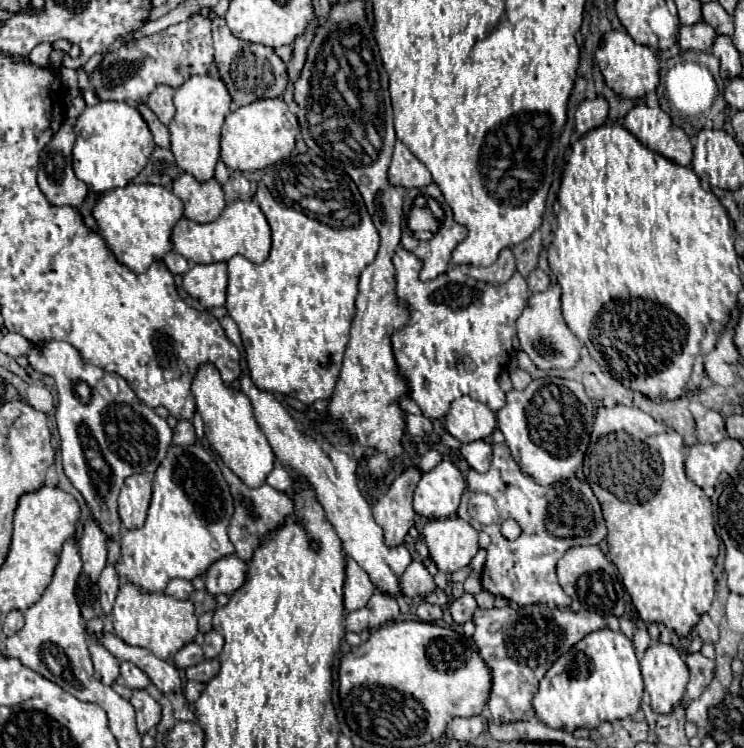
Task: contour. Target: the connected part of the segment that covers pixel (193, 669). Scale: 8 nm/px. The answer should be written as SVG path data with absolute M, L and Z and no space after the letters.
M214 658L214 660L204 660L204 662L196 664L196 666L190 666L190 668L186 670L186 678L206 684L206 682L212 680L218 672L220 672L220 662Z

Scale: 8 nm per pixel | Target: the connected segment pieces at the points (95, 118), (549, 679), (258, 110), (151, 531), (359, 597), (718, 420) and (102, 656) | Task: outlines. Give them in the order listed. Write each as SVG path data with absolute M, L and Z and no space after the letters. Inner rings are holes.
M98 102L96 106L88 106L74 124L74 134L76 134L76 142L72 148L72 168L78 180L82 180L88 188L92 188L94 192L108 192L114 188L124 188L126 184L132 182L132 178L138 176L138 172L146 166L152 150L154 150L154 142L152 142L152 134L146 126L146 122L142 120L140 112L128 104L128 102Z
M602 628L574 644L552 664L540 680L540 690L532 706L544 724L574 732L576 728L596 728L602 720L614 722L634 716L640 708L642 690L640 664L632 642L622 632Z
M282 98L258 100L256 104L248 104L238 108L236 112L226 116L222 126L222 142L220 142L220 160L230 170L258 170L268 168L282 158L290 156L294 150L298 134L296 116L288 112L288 106Z
M192 444L188 448L176 448L170 446L166 458L158 466L154 474L154 490L152 490L152 502L148 510L148 518L142 528L128 530L120 538L120 556L114 564L120 578L126 578L130 584L142 588L144 592L162 592L166 584L172 578L184 578L194 580L198 576L204 576L206 570L220 558L234 554L234 544L228 536L228 524L234 514L232 508L232 496L228 490L228 484L214 460L212 454L208 454L206 448L200 444Z
M348 554L346 560L346 580L344 580L344 606L346 612L362 608L370 596L374 594L374 584L370 582L370 576L358 566L356 560L352 560Z
M708 410L708 414L696 422L696 432L702 442L720 442L726 438L724 418L714 410Z
M92 640L88 644L88 648L90 648L92 662L94 662L96 678L102 684L112 686L118 680L118 676L120 676L120 662L118 662L118 658L112 652L108 652L108 648L104 648L102 644L98 644L96 640Z

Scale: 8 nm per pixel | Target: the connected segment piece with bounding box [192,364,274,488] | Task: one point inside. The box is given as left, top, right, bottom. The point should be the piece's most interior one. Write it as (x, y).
(231, 431)

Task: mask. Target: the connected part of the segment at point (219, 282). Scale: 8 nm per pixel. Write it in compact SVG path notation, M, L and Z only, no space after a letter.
M226 262L196 264L182 276L182 288L206 308L224 306L226 284L228 284Z

